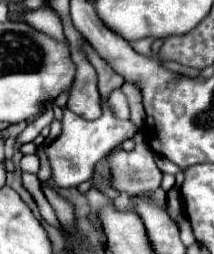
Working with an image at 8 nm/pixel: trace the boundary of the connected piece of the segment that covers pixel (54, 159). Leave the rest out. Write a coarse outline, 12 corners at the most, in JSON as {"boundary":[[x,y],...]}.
{"boundary":[[103,106],[97,120],[63,108],[47,146],[57,187],[87,181],[93,166],[137,128]]}

